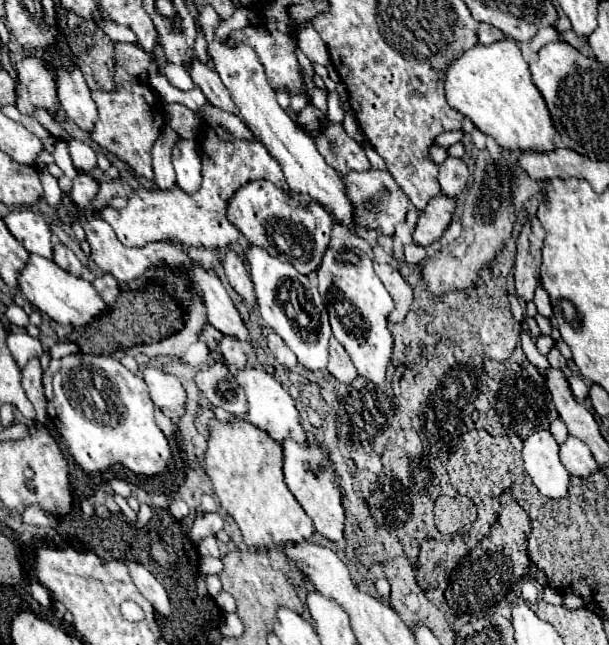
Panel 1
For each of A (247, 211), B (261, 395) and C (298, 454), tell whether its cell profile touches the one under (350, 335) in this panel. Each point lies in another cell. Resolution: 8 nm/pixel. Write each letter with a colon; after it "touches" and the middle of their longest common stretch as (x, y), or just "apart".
A: touches (322, 259)
B: apart
C: apart

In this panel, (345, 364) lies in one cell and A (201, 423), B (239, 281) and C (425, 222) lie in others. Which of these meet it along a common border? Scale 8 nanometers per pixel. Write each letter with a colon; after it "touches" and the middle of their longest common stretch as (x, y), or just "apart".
A: apart
B: apart
C: apart

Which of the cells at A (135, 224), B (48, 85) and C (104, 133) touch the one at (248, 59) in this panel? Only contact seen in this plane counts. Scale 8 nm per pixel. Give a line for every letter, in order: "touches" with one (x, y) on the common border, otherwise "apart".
A: touches (277, 163)
B: apart
C: apart

